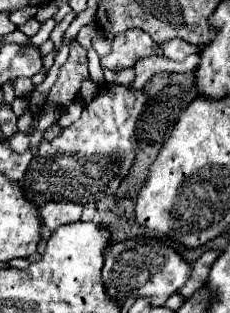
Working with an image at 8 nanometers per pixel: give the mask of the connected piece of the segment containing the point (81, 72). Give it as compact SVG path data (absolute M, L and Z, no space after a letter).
M73 41L71 51L69 51L69 59L65 61L65 65L61 65L59 77L57 77L55 85L51 87L47 101L67 107L69 103L75 101L79 87L81 87L83 79L87 79L87 77L89 77L87 53L77 41Z

